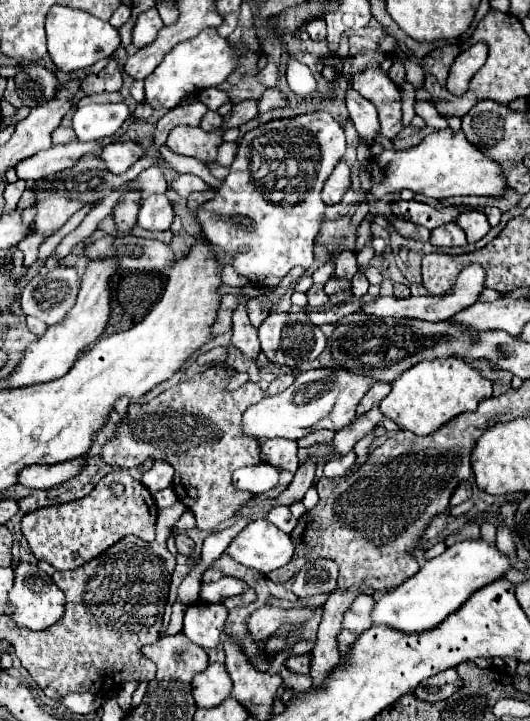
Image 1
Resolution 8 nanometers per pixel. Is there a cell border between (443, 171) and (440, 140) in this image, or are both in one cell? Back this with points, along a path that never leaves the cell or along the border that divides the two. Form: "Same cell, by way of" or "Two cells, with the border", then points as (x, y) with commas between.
Same cell, by way of (443, 156)

